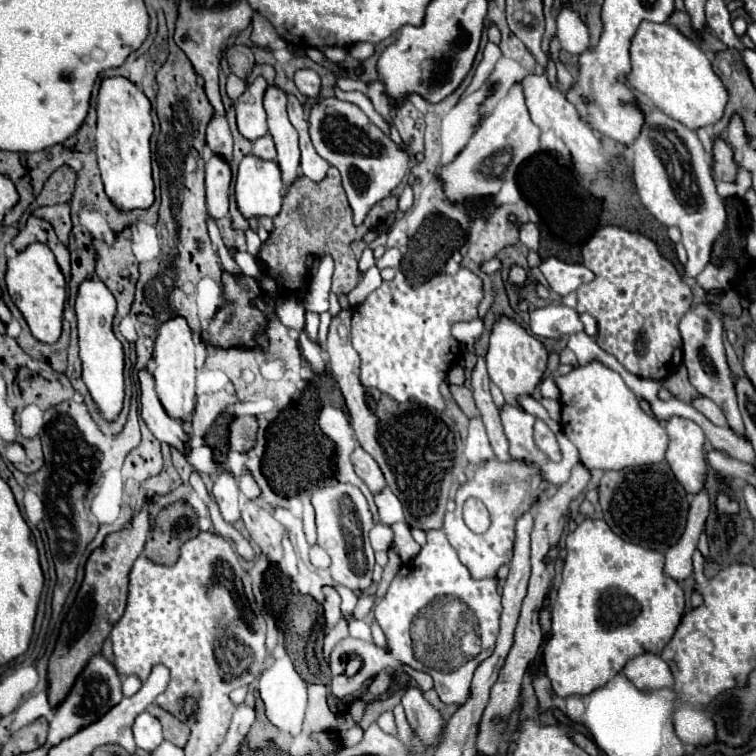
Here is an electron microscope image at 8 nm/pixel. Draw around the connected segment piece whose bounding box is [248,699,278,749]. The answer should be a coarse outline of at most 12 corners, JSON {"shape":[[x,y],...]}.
{"shape":[[256,701],[256,723],[248,731],[248,747],[262,749],[278,729],[264,715],[264,703]]}

